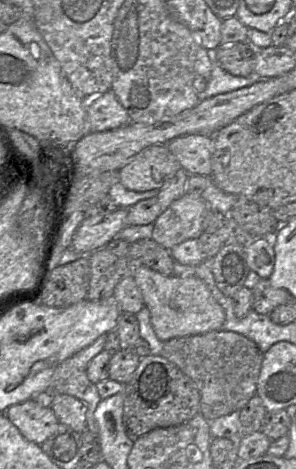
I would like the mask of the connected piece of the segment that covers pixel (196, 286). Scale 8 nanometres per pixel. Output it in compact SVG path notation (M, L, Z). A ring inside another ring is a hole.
M146 266L132 270L132 276L142 293L145 307L150 311L153 330L162 342L221 330L225 311L203 280L194 276L165 276Z

